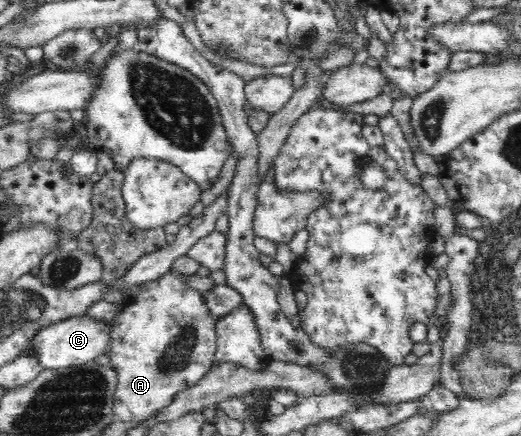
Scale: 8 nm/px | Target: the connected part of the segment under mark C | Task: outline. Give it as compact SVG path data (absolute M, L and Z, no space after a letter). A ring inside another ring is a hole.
M80 315L63 319L58 323L40 328L27 343L25 351L35 358L42 369L60 371L63 368L84 365L96 357L103 355L109 344L107 327L110 322L92 318L90 315Z

